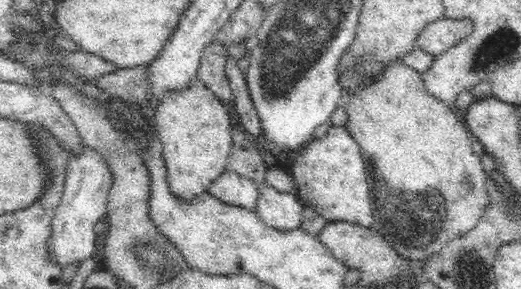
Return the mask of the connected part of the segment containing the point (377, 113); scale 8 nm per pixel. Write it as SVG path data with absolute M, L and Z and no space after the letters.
M398 56L389 60L385 67L380 71L372 71L370 75L364 75L364 79L360 83L356 83L356 87L350 87L344 92L344 97L340 103L346 111L346 121L344 122L344 130L360 147L362 147L362 158L364 158L364 167L366 168L366 179L369 187L369 196L371 197L371 205L373 209L373 225L372 227L384 236L384 239L400 252L400 255L406 256L408 259L426 259L426 257L440 251L442 245L452 239L454 235L460 235L462 231L468 231L478 217L482 215L484 207L486 207L487 196L485 195L484 181L486 174L482 171L480 158L470 148L471 135L468 133L466 126L461 121L461 117L457 110L444 103L442 99L438 99L427 90L426 79L423 78L422 71L416 71L412 65L406 64L403 58Z

